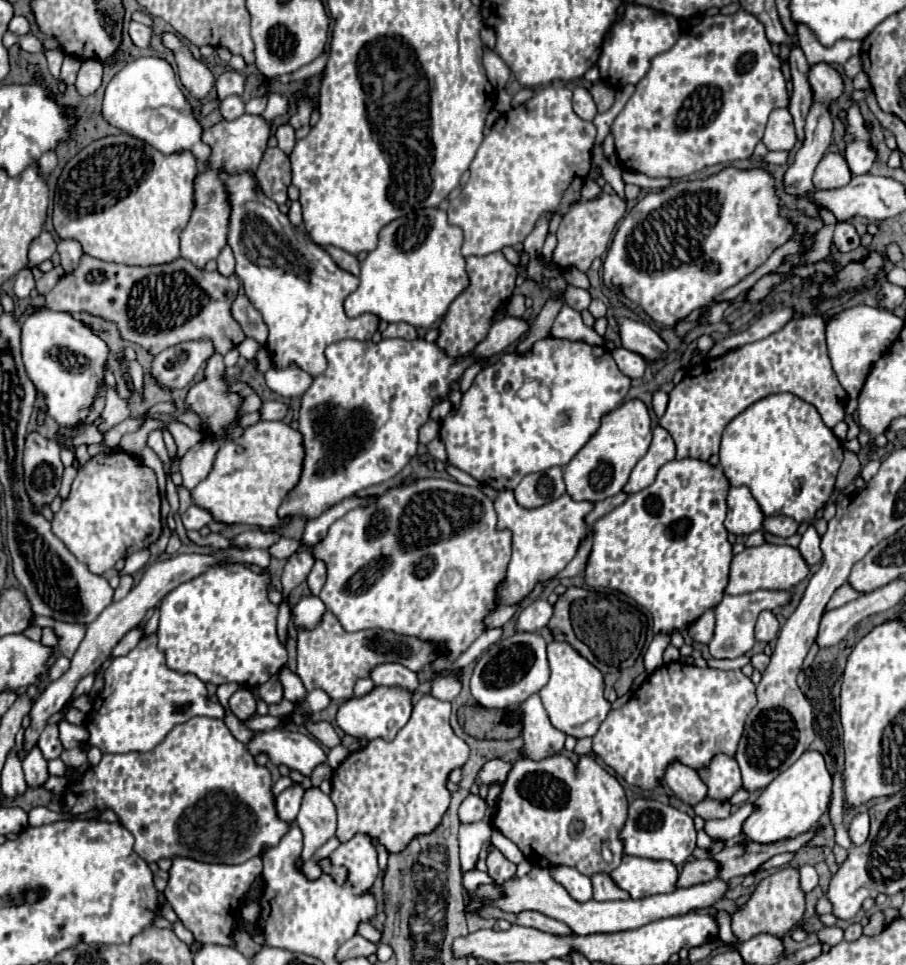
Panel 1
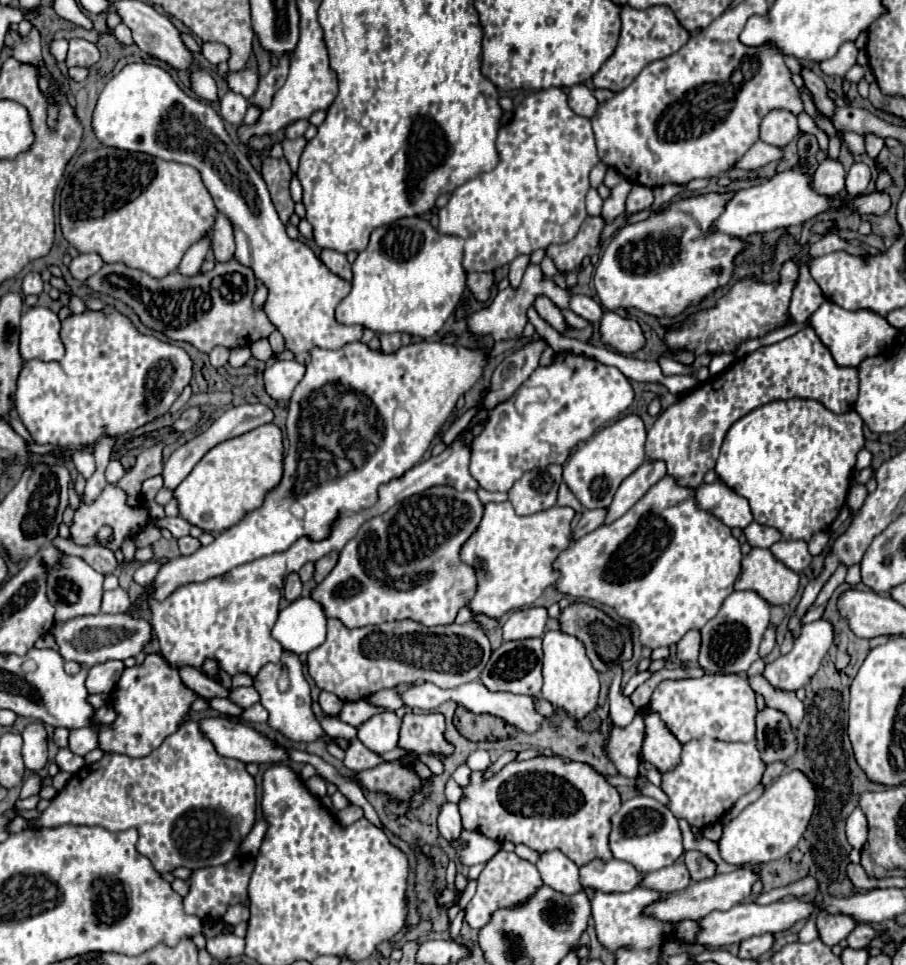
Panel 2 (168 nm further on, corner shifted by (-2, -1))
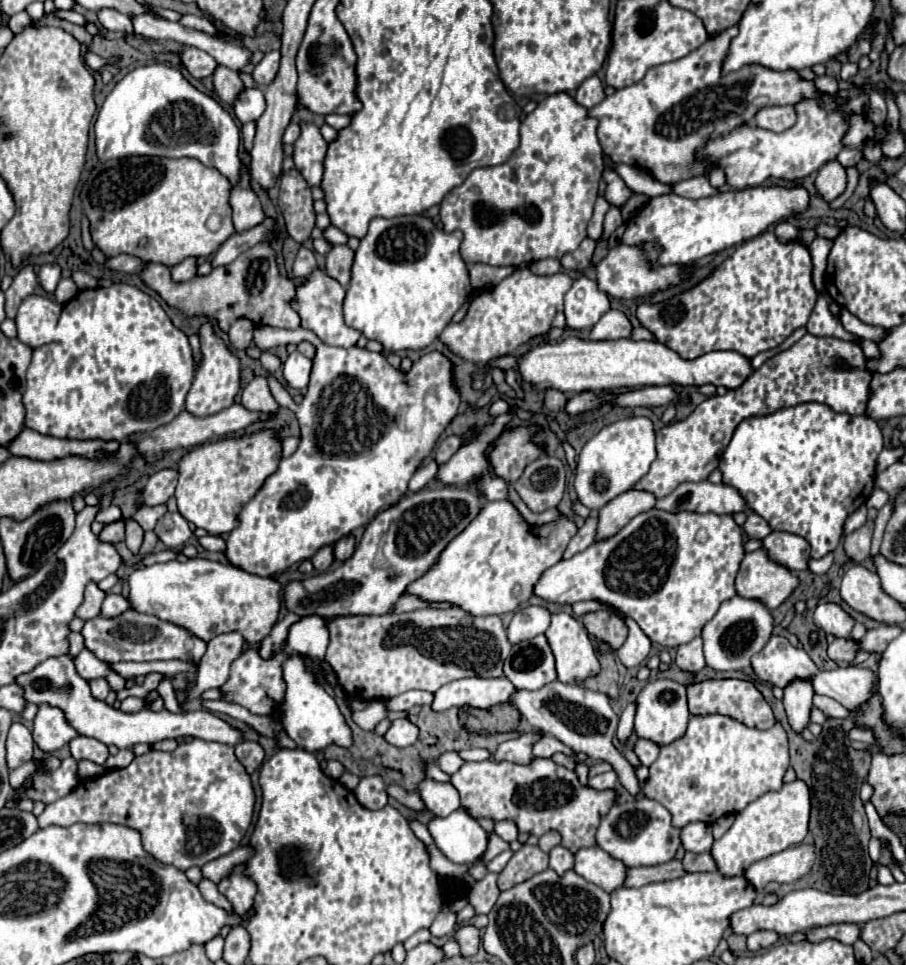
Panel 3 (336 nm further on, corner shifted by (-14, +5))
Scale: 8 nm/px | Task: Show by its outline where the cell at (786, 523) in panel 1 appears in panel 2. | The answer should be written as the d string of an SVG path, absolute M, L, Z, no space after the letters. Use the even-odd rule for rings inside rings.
M751 522L743 532L747 536L747 542L753 548L771 548L771 544L775 544L775 542L779 542L783 538L777 528L763 526L759 522Z

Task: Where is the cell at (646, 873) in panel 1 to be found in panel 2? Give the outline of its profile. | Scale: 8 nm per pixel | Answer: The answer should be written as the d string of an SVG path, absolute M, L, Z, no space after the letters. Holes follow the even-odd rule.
M595 860L581 866L581 884L603 892L629 892L639 886L639 880L643 880L643 872L635 872L631 864L621 860L611 860L605 864Z

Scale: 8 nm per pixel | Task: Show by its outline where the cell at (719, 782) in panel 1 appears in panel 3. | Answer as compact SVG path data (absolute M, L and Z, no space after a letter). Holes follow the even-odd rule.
M721 714L691 716L683 738L677 738L675 742L661 746L659 758L649 766L649 776L641 784L641 790L647 798L657 800L671 812L673 826L677 828L683 828L689 822L697 820L713 824L717 818L725 814L741 812L749 802L757 800L765 792L781 790L787 768L789 768L787 734L779 722L769 730L755 730Z

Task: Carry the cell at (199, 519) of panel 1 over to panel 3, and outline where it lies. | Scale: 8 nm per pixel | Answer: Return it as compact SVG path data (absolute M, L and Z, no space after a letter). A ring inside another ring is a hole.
M165 512L165 516L157 520L153 532L171 550L179 550L191 538L189 522L179 512Z

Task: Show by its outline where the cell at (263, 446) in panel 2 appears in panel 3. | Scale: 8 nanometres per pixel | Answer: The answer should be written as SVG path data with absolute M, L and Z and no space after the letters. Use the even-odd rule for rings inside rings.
M271 430L255 432L243 438L223 438L193 448L177 464L179 482L175 488L175 498L179 514L209 534L229 534L237 526L241 506L249 502L263 486L265 478L277 470L279 460L281 440Z

